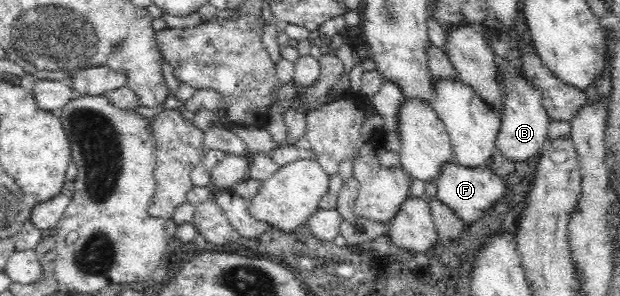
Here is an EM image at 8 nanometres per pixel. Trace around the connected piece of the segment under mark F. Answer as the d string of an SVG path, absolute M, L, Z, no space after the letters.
M447 160L437 178L436 197L467 224L475 222L483 212L489 210L491 206L495 206L495 202L503 194L505 194L504 181L489 167L471 169Z

